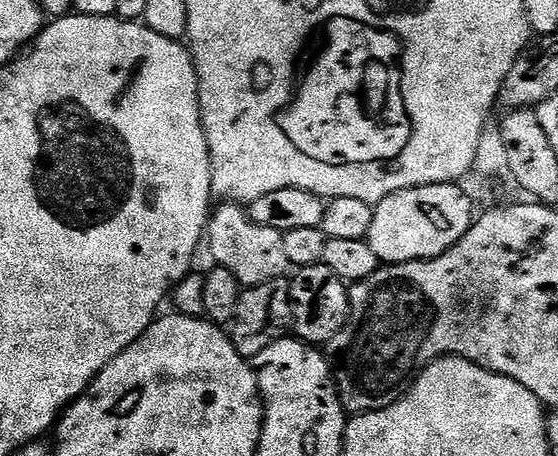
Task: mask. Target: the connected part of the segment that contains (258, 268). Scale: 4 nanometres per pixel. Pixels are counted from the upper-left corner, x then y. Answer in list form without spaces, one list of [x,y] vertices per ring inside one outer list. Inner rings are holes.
[[[224,201],[219,206],[211,212],[206,228],[206,251],[208,247],[209,253],[212,254],[211,262],[222,269],[230,269],[230,273],[234,273],[234,277],[244,289],[257,287],[275,279],[284,279],[290,271],[284,232],[258,225],[239,203]]]

